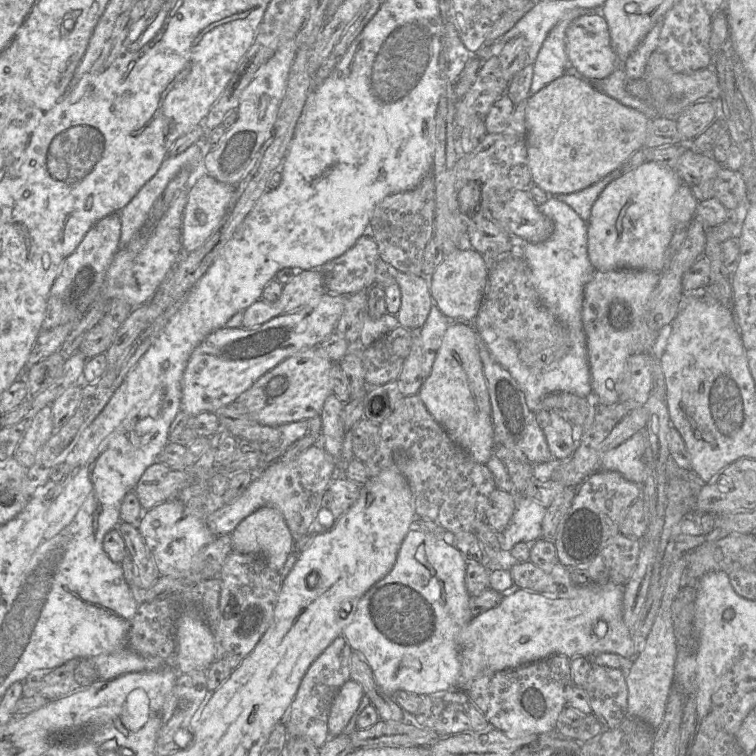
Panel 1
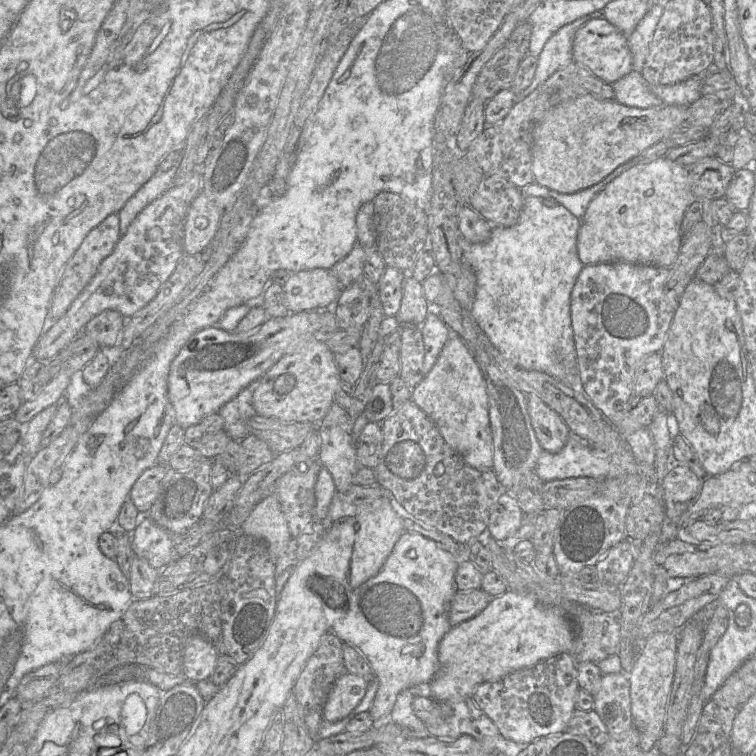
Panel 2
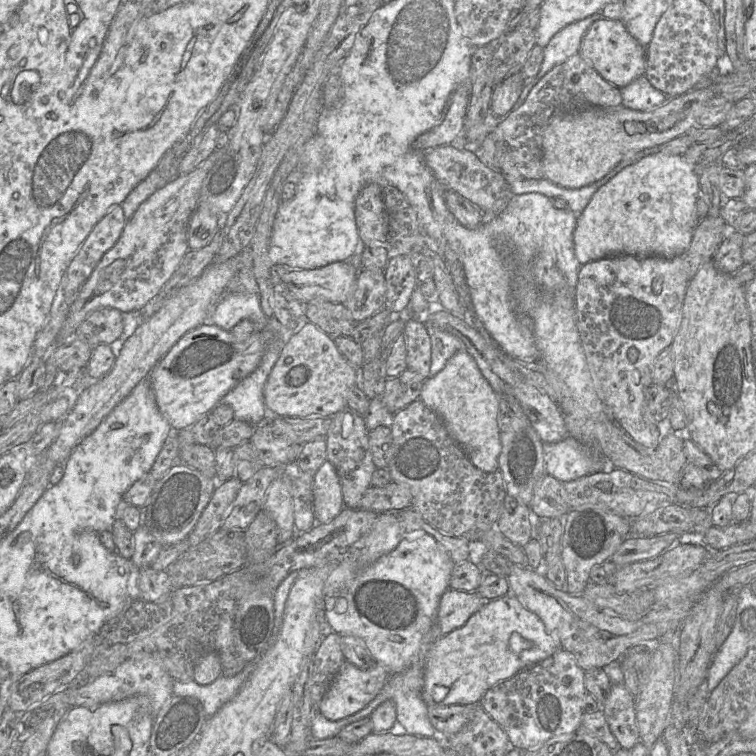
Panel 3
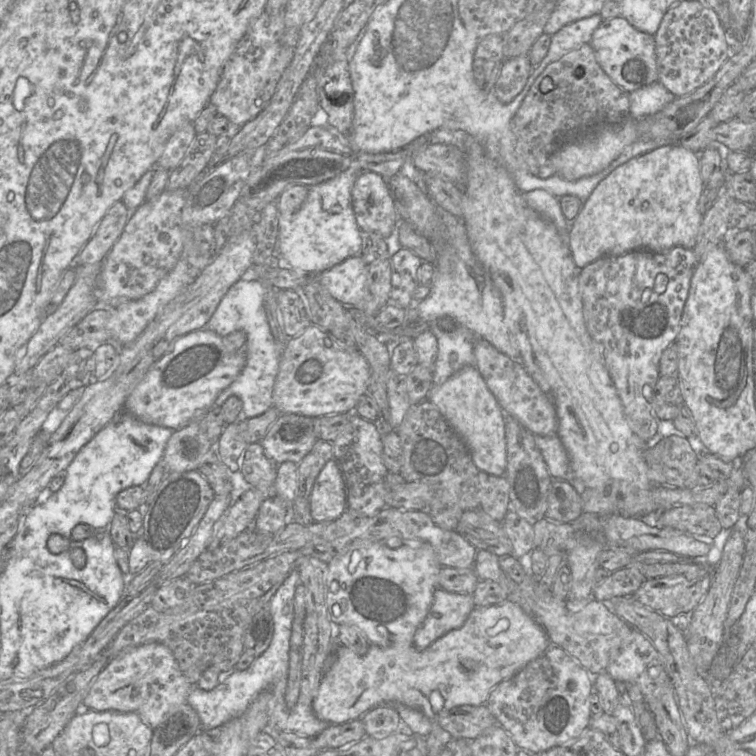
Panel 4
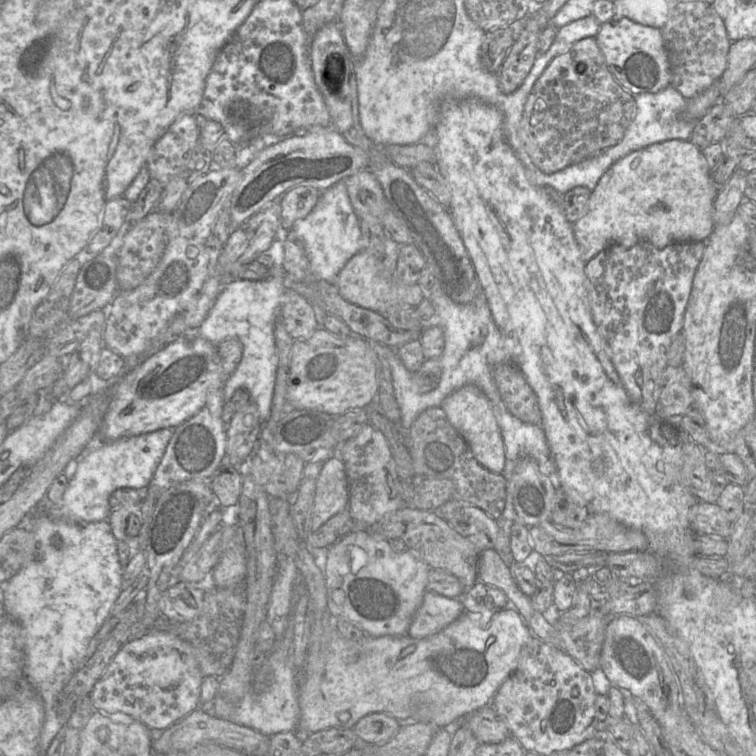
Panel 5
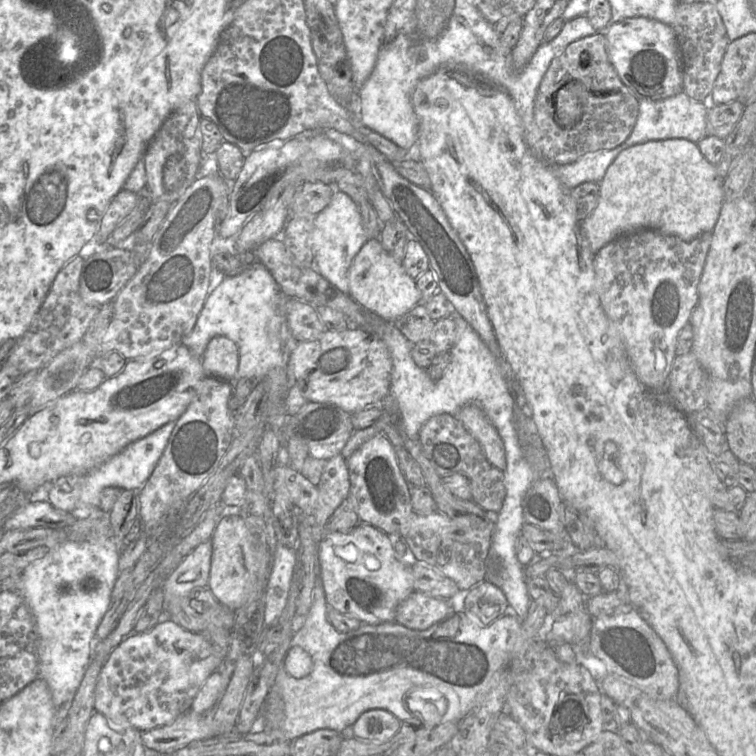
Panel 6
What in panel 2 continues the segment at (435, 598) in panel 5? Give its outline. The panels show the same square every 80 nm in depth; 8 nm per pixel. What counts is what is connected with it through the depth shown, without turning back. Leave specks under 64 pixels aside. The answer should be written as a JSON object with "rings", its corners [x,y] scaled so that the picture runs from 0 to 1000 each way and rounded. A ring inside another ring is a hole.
{"rings":[[[636,779],[604,782],[593,804],[597,829],[616,823],[636,811],[648,794],[649,790]]]}

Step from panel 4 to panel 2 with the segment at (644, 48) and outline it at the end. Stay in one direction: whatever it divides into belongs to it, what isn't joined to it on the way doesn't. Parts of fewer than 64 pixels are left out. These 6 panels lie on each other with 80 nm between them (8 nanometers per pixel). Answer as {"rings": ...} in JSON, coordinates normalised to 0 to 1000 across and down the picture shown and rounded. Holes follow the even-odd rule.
{"rings":[[[798,22],[779,26],[762,41],[757,57],[757,73],[758,81],[804,111],[811,111],[836,94],[836,73],[829,48]]]}

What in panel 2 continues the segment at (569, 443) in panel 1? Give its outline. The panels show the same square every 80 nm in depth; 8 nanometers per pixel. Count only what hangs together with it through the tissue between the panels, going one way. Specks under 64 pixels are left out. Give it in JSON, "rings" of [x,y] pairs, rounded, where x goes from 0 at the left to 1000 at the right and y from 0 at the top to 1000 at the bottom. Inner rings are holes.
{"rings":[[[696,521],[698,546],[709,578],[720,597],[739,598],[755,570],[742,550],[708,521]]]}

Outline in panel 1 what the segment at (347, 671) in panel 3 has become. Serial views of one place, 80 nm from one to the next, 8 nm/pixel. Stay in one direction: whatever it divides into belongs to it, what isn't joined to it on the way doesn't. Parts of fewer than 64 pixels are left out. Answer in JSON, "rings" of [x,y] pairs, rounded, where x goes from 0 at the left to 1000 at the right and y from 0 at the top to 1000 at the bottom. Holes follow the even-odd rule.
{"rings":[[[466,897],[452,906],[440,926],[435,942],[434,967],[437,975],[454,970],[481,919],[479,907]]]}

